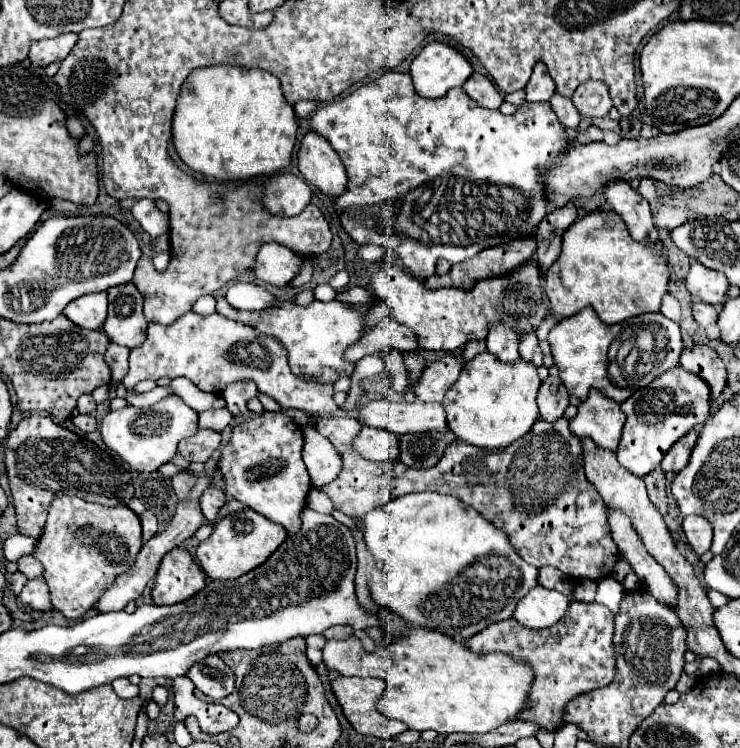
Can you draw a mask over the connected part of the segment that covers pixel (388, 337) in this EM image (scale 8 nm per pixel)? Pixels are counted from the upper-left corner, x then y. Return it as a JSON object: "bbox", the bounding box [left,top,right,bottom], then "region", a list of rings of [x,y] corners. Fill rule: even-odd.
{"bbox":[345,317,417,361],"region":[[[387,317],[383,323],[369,329],[363,341],[353,345],[345,353],[345,357],[351,361],[359,361],[365,355],[381,351],[385,347],[397,347],[401,351],[407,351],[407,349],[417,349],[417,341],[413,341],[413,333],[409,333],[409,329],[405,329],[403,325],[397,325],[397,321]]]}

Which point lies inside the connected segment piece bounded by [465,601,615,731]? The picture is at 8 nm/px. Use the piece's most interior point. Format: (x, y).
(575, 656)

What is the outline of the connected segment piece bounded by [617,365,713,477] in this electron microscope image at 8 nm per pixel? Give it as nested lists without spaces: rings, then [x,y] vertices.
[[[679,365],[677,369],[665,371],[651,385],[639,389],[637,393],[633,393],[633,397],[621,403],[621,411],[627,415],[627,421],[623,427],[621,445],[617,449],[619,463],[639,477],[651,473],[673,443],[707,421],[711,409],[709,385],[705,385],[701,377],[681,369]]]

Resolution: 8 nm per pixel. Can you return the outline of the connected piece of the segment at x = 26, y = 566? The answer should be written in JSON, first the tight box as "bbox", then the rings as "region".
{"bbox":[17,555,43,579],"region":[[[25,555],[17,561],[17,567],[21,573],[27,575],[27,579],[33,579],[33,577],[41,577],[43,575],[43,565],[33,557],[33,555]]]}

